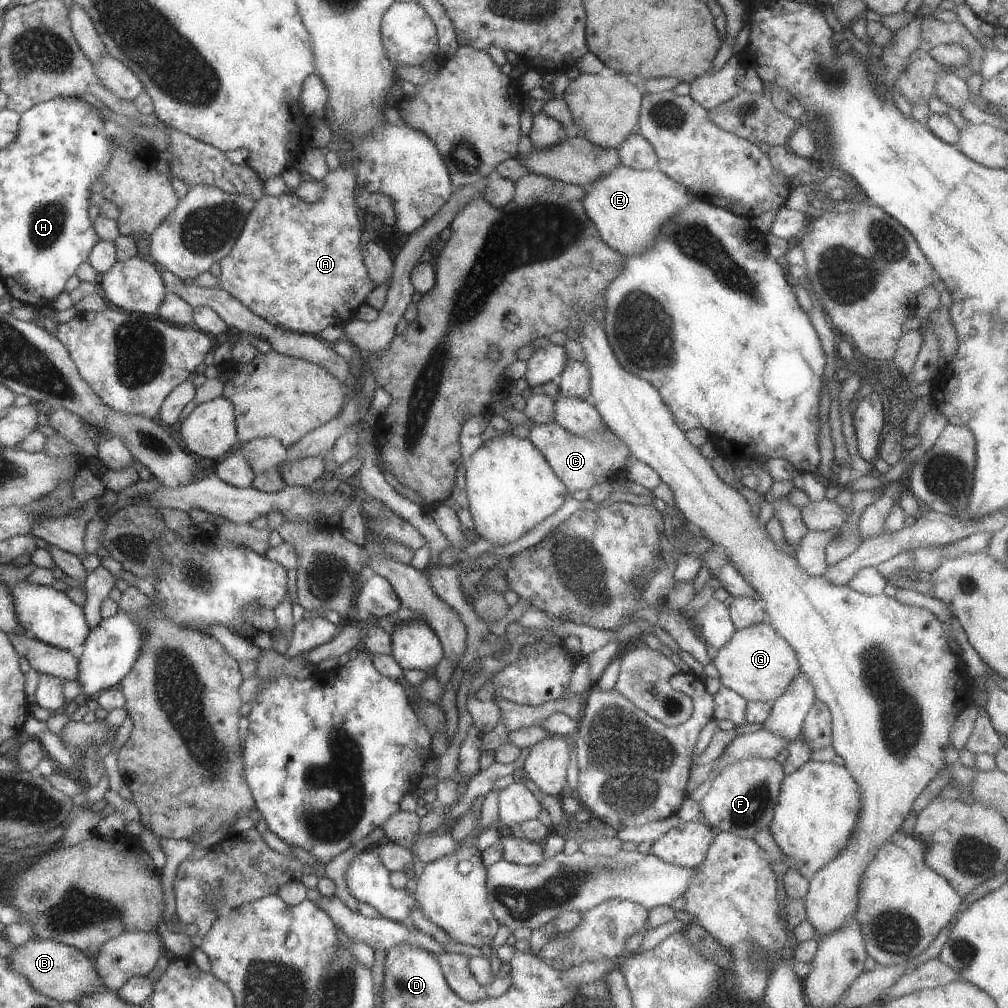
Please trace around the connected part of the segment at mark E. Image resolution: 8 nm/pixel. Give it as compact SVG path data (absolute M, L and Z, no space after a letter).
M621 164L584 191L581 206L595 225L599 238L623 256L649 249L664 222L679 215L689 203L701 201L686 186L654 168L638 171Z

